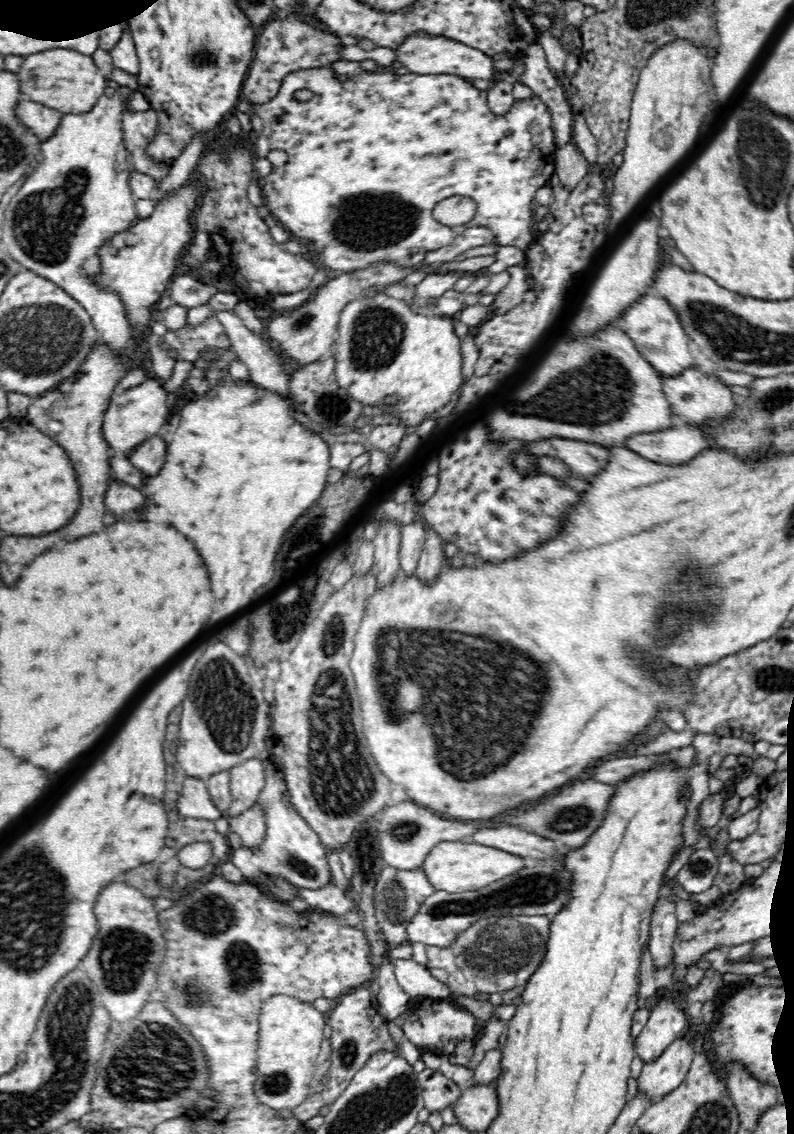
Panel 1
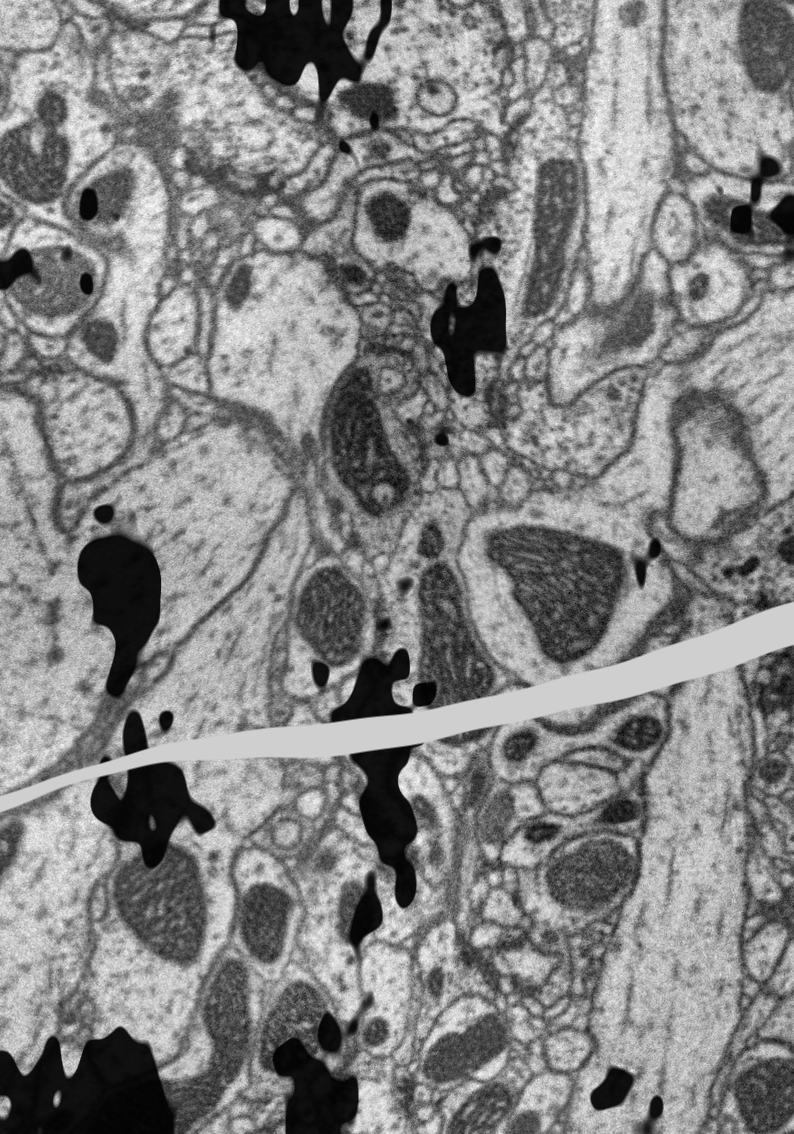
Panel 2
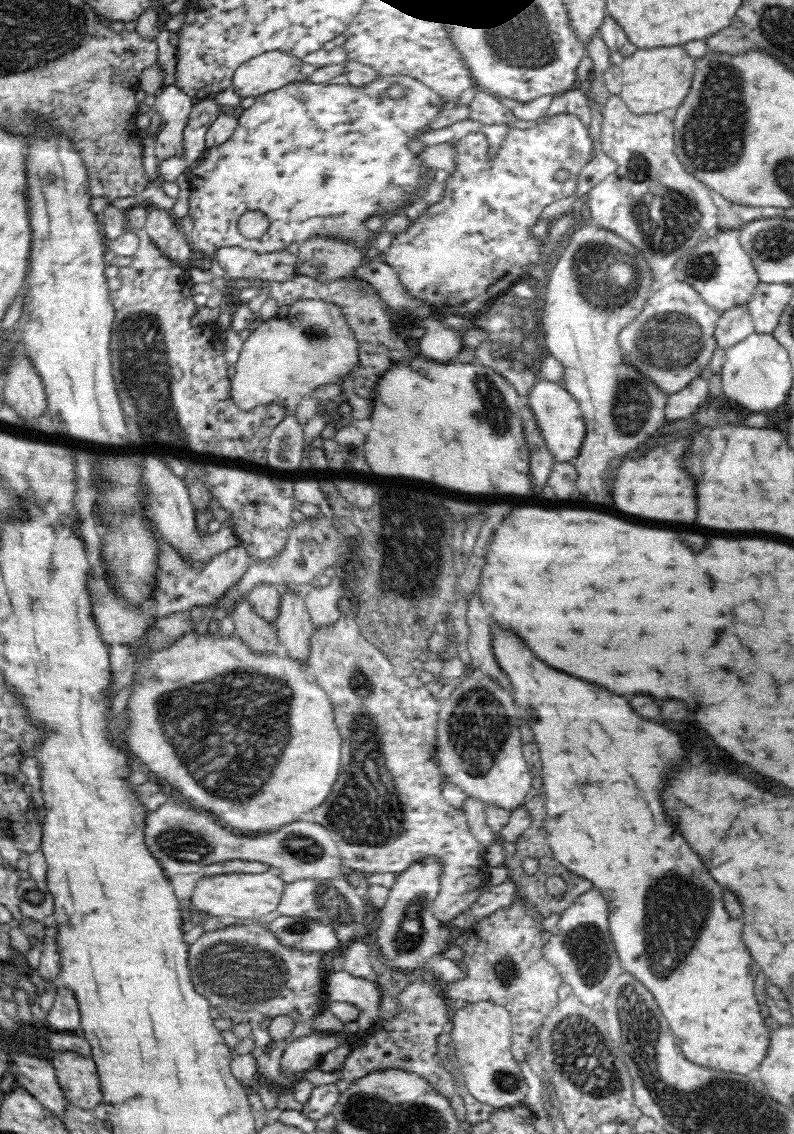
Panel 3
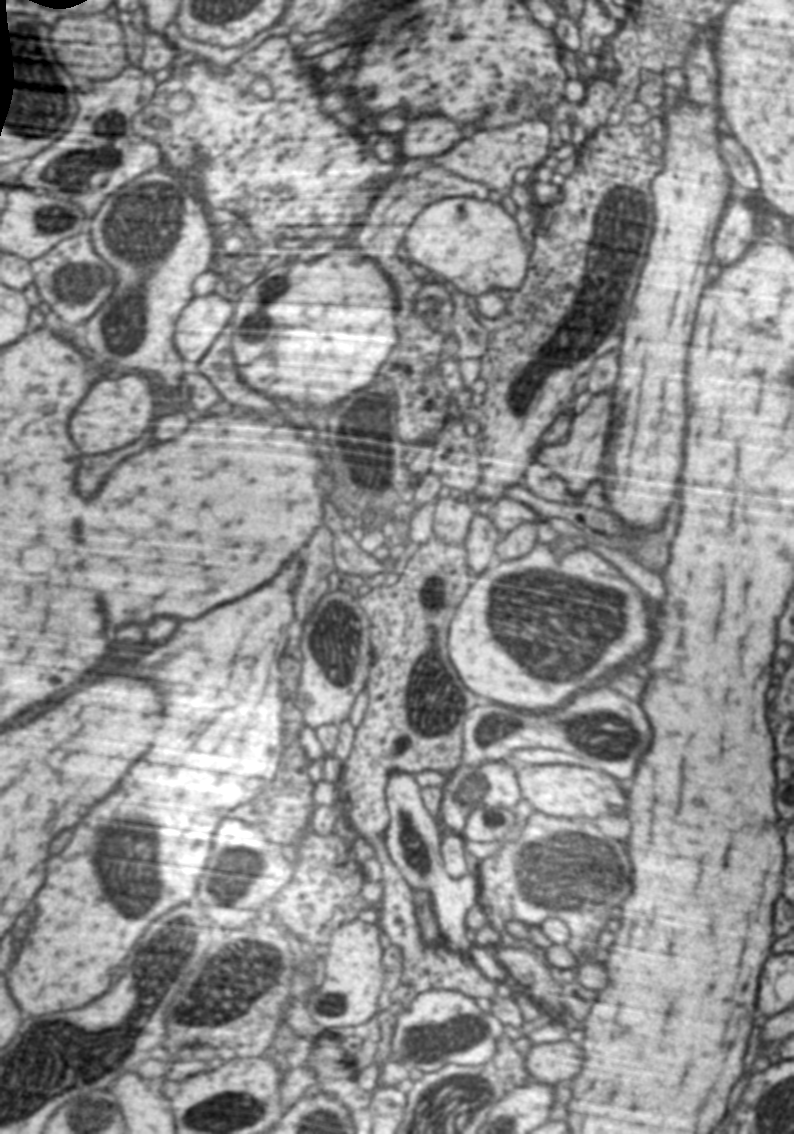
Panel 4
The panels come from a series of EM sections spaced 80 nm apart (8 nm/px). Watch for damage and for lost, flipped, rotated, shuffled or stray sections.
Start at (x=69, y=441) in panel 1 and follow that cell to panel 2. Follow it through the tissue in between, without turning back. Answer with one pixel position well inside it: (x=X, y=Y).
(x=121, y=201)

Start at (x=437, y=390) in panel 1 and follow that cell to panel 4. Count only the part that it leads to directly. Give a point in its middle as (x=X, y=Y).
(x=480, y=250)

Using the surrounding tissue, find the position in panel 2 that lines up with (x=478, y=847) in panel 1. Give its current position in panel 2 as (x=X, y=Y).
(x=577, y=764)

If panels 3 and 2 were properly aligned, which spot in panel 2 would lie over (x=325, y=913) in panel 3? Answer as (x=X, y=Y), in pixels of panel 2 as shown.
(x=508, y=818)

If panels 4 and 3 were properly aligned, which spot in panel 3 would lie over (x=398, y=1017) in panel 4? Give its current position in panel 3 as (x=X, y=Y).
(x=444, y=1102)

